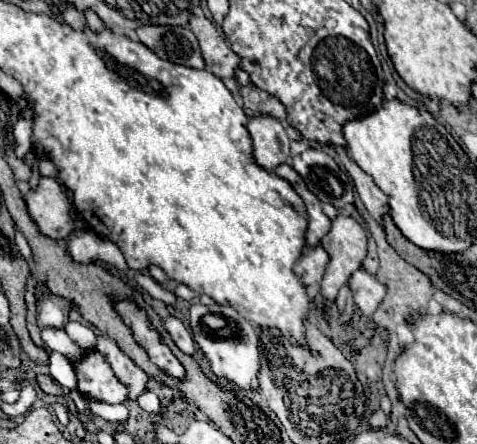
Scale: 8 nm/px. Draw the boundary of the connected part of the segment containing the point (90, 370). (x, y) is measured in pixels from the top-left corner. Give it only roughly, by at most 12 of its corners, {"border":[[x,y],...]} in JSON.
{"border":[[96,350],[74,362],[78,390],[118,404],[128,388]]}

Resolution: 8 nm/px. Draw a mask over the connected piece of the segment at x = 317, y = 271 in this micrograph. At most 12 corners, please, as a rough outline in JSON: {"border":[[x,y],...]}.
{"border":[[322,244],[306,246],[296,276],[306,286],[320,284],[330,256]]}

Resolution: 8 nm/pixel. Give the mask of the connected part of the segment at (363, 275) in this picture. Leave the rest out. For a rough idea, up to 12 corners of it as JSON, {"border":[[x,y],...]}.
{"border":[[362,268],[348,284],[354,302],[368,316],[386,294],[386,286]]}

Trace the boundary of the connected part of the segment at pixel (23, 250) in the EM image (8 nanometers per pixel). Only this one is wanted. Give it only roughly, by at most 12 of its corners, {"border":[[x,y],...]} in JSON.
{"border":[[18,230],[15,242],[22,257],[29,261],[31,248],[23,233]]}

